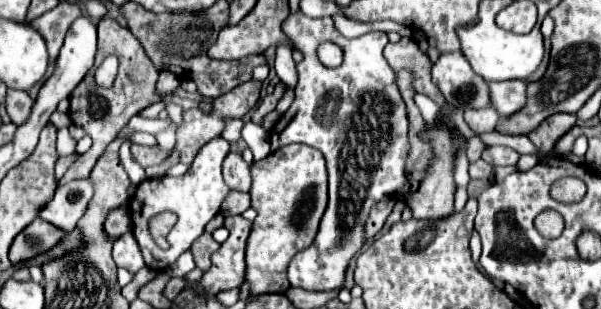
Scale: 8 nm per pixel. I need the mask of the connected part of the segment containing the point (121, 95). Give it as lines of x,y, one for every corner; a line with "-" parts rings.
103,17
99,21
97,31
99,31
99,47
97,47
97,55
95,55
95,65
101,65
105,57
115,55
119,59
119,71
117,71
117,77
115,77
115,83
111,89
97,87
93,71
89,71
83,77
83,81
73,89
73,93
69,97
69,101
71,101
69,117
73,119
75,125
83,127
85,133
93,139
93,147
87,153
83,153
79,157
79,161
75,161
69,167
69,171
59,179
59,185
69,183
73,179
87,179
95,161
103,155
105,147
117,137
117,133
129,123
129,119
133,115
137,115
141,109
151,105
155,99
155,81
157,81
159,71
151,65
141,43
131,35
131,31
121,27
115,19
109,19
109,17

